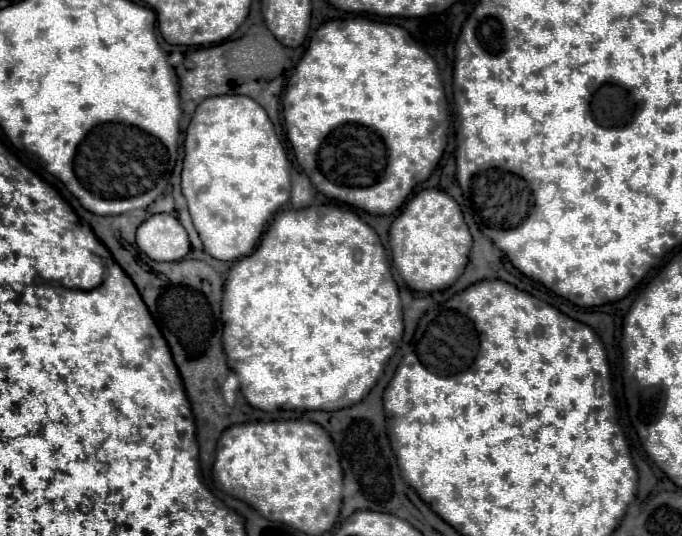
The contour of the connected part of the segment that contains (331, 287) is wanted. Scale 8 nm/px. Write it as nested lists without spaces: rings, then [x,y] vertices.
[[[334,204],[310,206],[304,210],[284,210],[284,212],[276,214],[266,236],[258,244],[258,248],[250,256],[238,260],[230,268],[226,284],[224,284],[224,300],[220,302],[220,305],[224,352],[230,358],[230,362],[234,364],[230,368],[238,374],[242,394],[246,396],[246,400],[254,408],[260,408],[266,412],[280,410],[280,408],[286,408],[286,410],[302,408],[302,410],[330,412],[330,410],[340,410],[344,406],[352,406],[352,404],[360,402],[372,390],[372,386],[378,382],[378,376],[384,372],[386,362],[396,352],[398,342],[402,340],[402,334],[404,334],[398,286],[390,274],[388,258],[386,258],[384,246],[380,244],[378,234],[374,232],[374,228],[370,228],[366,222],[362,222],[360,216],[356,216],[352,210],[346,210],[346,208],[340,208]]]

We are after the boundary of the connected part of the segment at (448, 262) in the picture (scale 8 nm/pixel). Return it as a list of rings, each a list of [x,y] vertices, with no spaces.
[[[422,190],[414,194],[402,214],[390,226],[392,260],[412,290],[436,292],[452,286],[464,272],[472,236],[458,202],[444,190]]]

